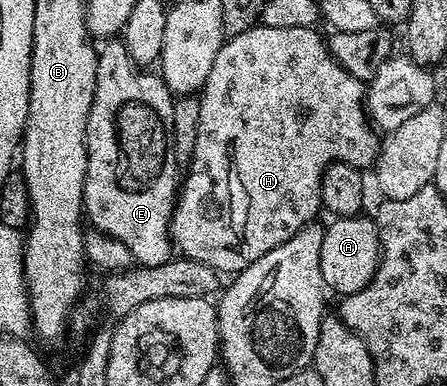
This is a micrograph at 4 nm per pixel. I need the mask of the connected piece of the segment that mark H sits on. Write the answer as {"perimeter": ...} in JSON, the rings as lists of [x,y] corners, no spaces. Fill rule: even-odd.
{"perimeter":[[[255,24],[239,35],[232,35],[223,41],[220,52],[216,52],[216,61],[208,80],[202,85],[198,103],[200,104],[200,132],[196,132],[196,150],[189,166],[185,167],[184,177],[180,182],[180,193],[174,204],[174,217],[170,219],[170,237],[177,253],[183,258],[200,260],[208,264],[222,276],[233,276],[238,271],[248,268],[260,256],[272,252],[284,240],[296,236],[300,228],[315,221],[318,212],[323,209],[321,200],[321,180],[325,170],[334,162],[347,162],[359,168],[373,167],[380,151],[380,134],[372,125],[366,112],[366,86],[352,76],[333,56],[325,37],[317,34],[315,27],[272,28]]]}

